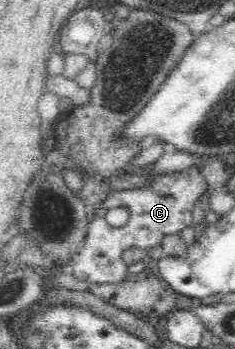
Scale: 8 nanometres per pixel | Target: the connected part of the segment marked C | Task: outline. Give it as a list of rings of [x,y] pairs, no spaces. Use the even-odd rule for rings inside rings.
[[[198,163],[188,165],[184,170],[178,172],[159,172],[155,170],[156,165],[150,164],[142,166],[139,170],[146,179],[146,184],[140,188],[126,188],[126,190],[111,191],[108,196],[94,203],[90,211],[90,222],[88,236],[86,236],[85,245],[81,248],[81,252],[76,256],[76,261],[71,267],[71,272],[81,281],[87,283],[114,284],[122,282],[126,276],[130,274],[129,264],[122,260],[122,252],[130,250],[130,248],[156,248],[162,244],[162,240],[170,234],[180,234],[184,228],[192,227],[192,207],[196,206],[196,202],[206,194],[208,184],[199,172]],[[124,207],[129,212],[129,220],[123,226],[110,226],[106,222],[106,212],[112,208]]]

